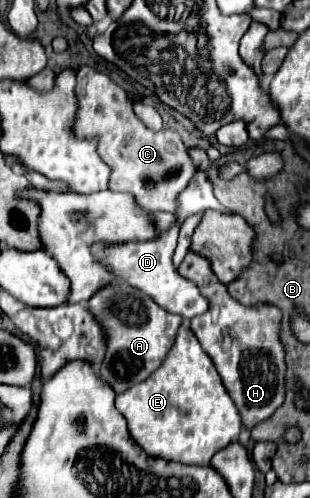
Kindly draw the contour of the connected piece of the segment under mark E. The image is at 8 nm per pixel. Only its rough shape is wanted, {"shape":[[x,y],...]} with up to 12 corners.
{"shape":[[184,320],[116,396],[150,456],[208,464],[240,416]]}

